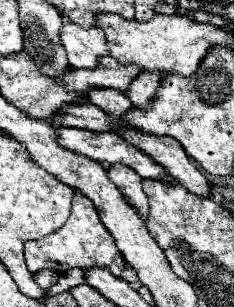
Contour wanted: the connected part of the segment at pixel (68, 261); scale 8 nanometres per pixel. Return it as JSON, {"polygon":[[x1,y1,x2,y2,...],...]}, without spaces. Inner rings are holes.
{"polygon":[[74,192,72,198,72,214,66,222,66,226,62,226,62,230,56,230,54,234,40,238,40,240,30,240,24,246,24,256,26,256,26,264,30,268,30,272,38,272,48,268,48,262,56,264,56,270,66,272,70,268,106,268,110,270,114,276,122,276,124,268,126,268,126,260,122,256,122,252,118,250,114,238,108,234,106,226,100,222,98,210,94,204,90,204,90,198,86,198,80,192]]}

